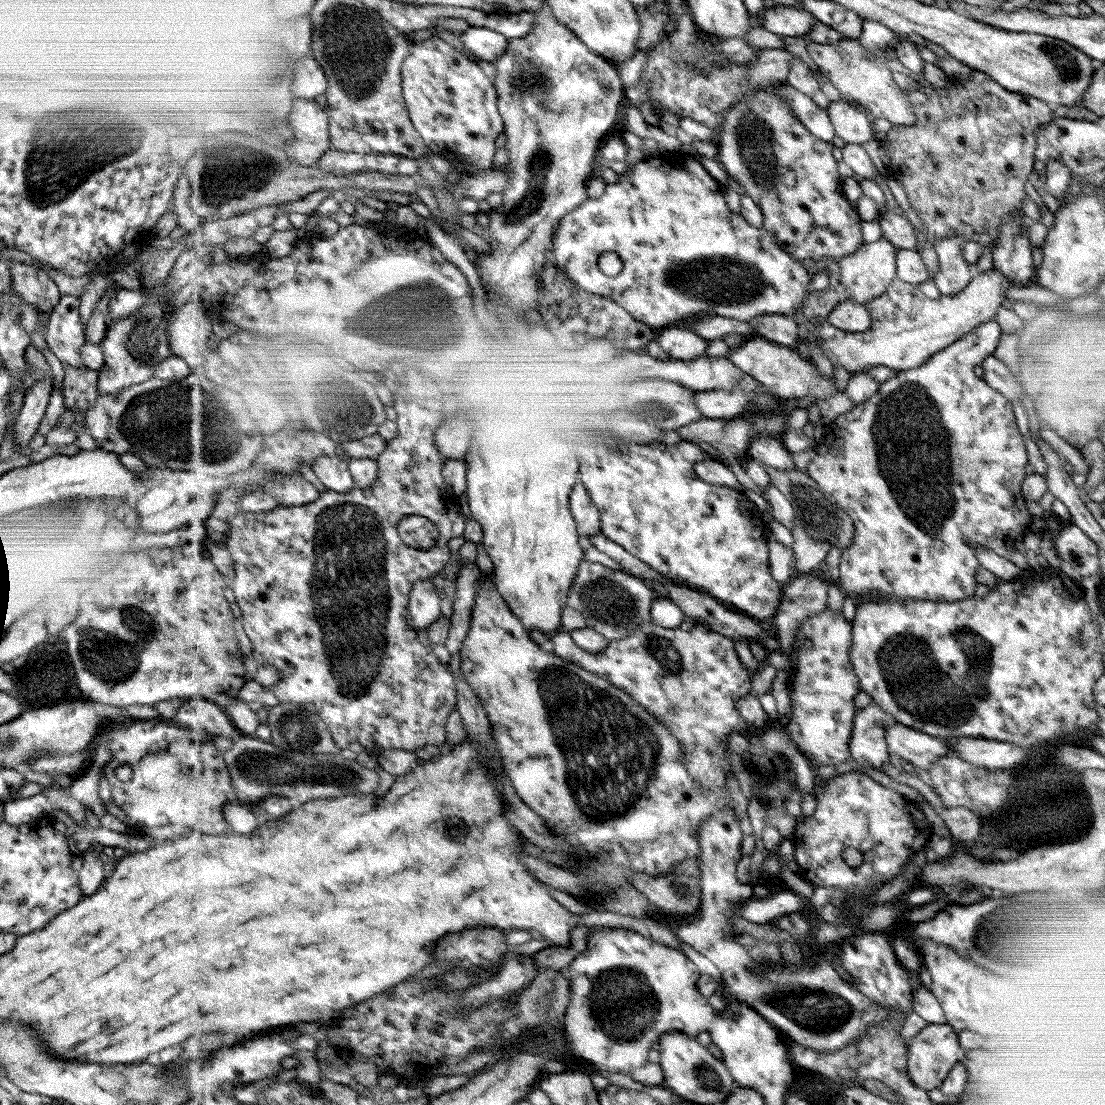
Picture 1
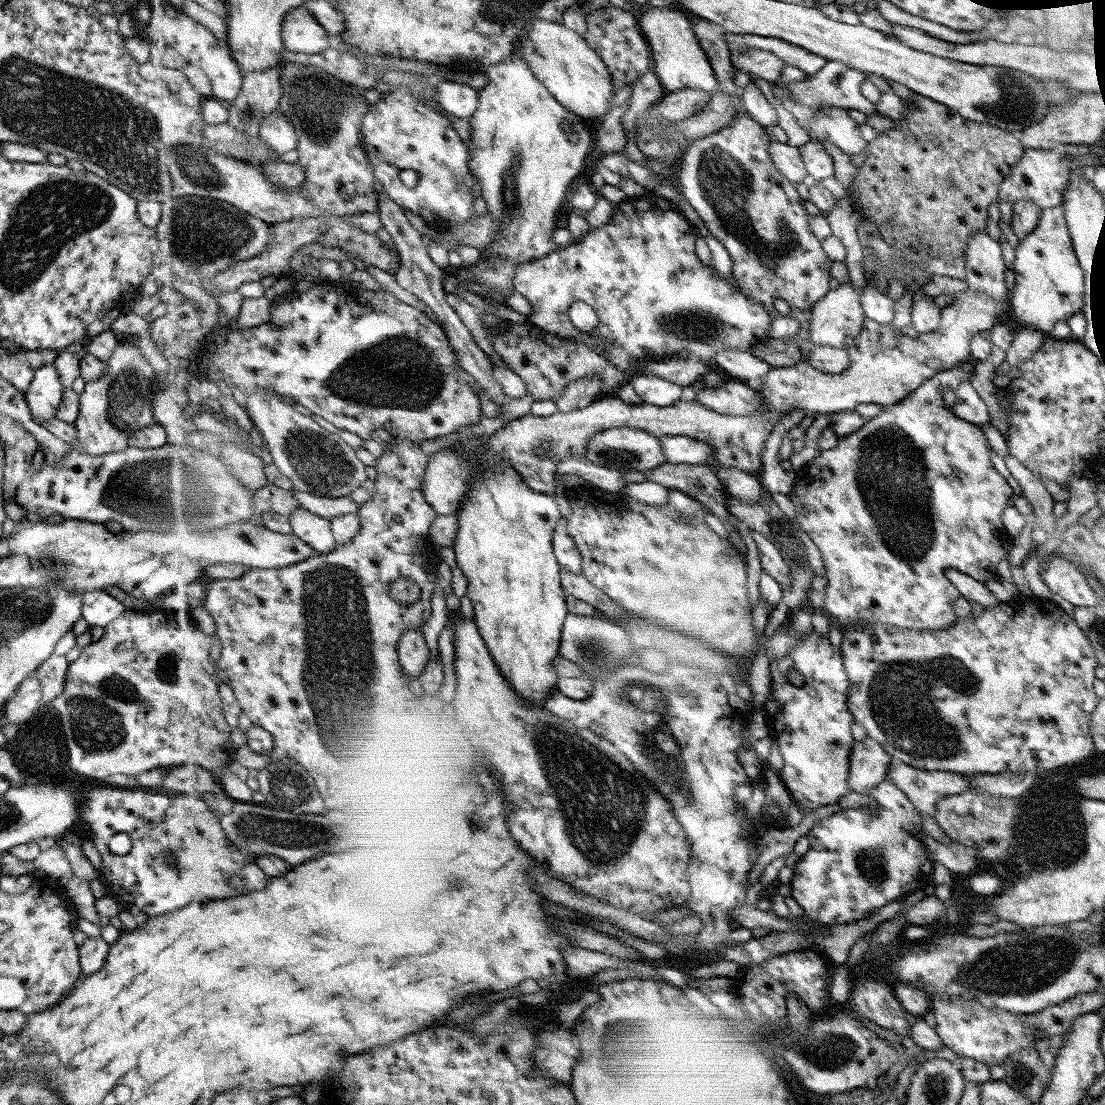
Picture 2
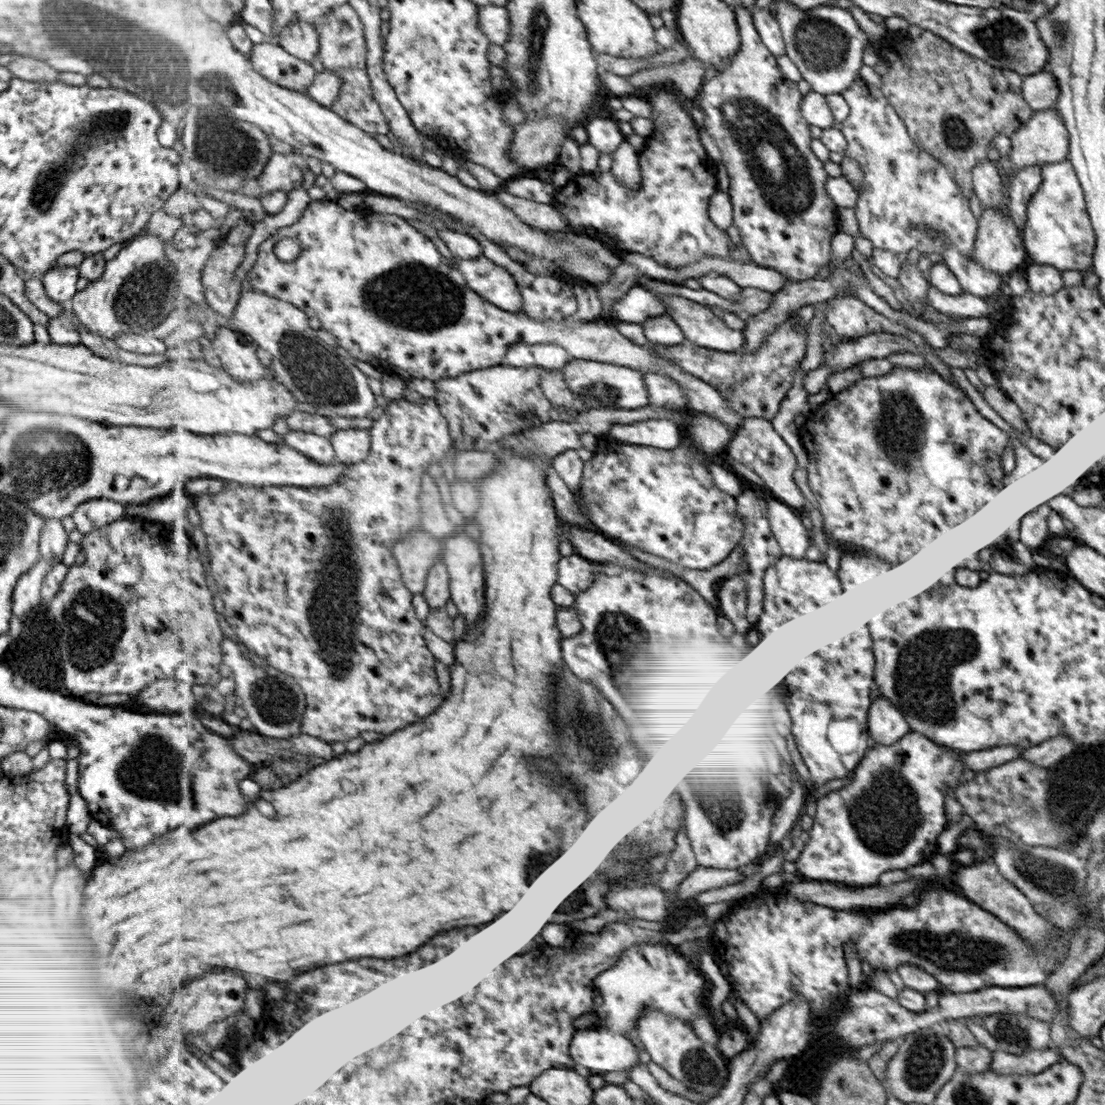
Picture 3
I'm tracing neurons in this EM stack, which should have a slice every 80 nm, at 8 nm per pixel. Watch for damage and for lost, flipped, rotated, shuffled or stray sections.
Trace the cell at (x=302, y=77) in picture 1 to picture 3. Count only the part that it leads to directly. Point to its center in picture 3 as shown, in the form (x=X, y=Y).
(x=302, y=40)

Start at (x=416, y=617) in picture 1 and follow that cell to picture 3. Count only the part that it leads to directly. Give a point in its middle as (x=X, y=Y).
(x=417, y=554)

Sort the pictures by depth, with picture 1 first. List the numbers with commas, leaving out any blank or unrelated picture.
1, 2, 3

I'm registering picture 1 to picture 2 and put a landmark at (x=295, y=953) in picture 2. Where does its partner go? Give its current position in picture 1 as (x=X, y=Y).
(x=293, y=890)

